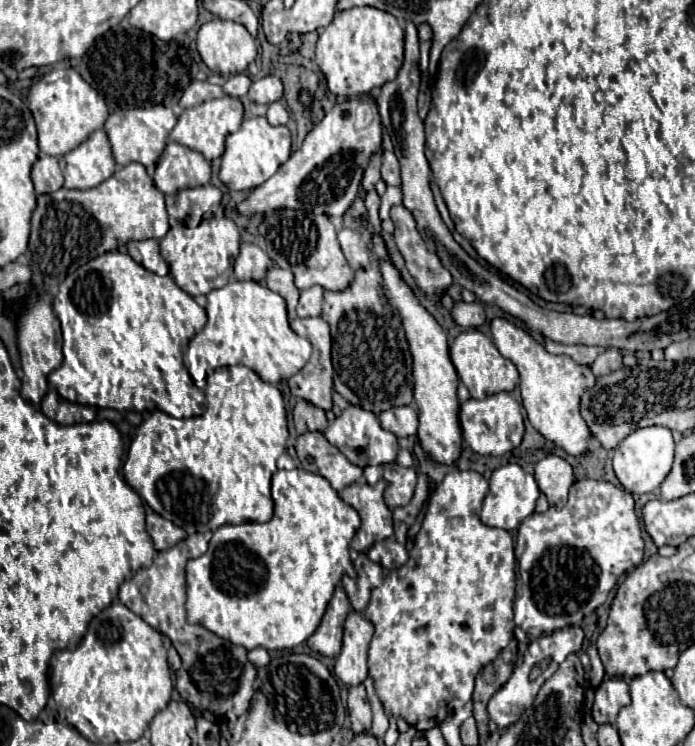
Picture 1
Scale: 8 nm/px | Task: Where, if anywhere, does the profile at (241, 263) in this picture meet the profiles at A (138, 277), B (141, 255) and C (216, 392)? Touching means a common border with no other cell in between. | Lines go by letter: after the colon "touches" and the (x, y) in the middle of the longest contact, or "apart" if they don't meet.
A: apart
B: apart
C: touches (244, 280)

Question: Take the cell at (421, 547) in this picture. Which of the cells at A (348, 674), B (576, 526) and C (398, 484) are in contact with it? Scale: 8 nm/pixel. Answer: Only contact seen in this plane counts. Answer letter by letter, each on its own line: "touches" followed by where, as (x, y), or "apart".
A: touches (370, 642)
B: touches (517, 581)
C: apart

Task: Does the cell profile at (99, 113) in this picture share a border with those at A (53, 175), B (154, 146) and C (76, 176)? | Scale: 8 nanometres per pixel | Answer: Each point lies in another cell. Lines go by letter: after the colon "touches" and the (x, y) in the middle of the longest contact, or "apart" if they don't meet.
A: touches (48, 154)
B: touches (106, 118)
C: touches (82, 142)

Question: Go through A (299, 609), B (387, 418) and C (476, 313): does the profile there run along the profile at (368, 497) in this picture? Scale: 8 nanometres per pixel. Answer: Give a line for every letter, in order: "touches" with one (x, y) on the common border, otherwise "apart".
A: touches (357, 514)
B: apart
C: apart

